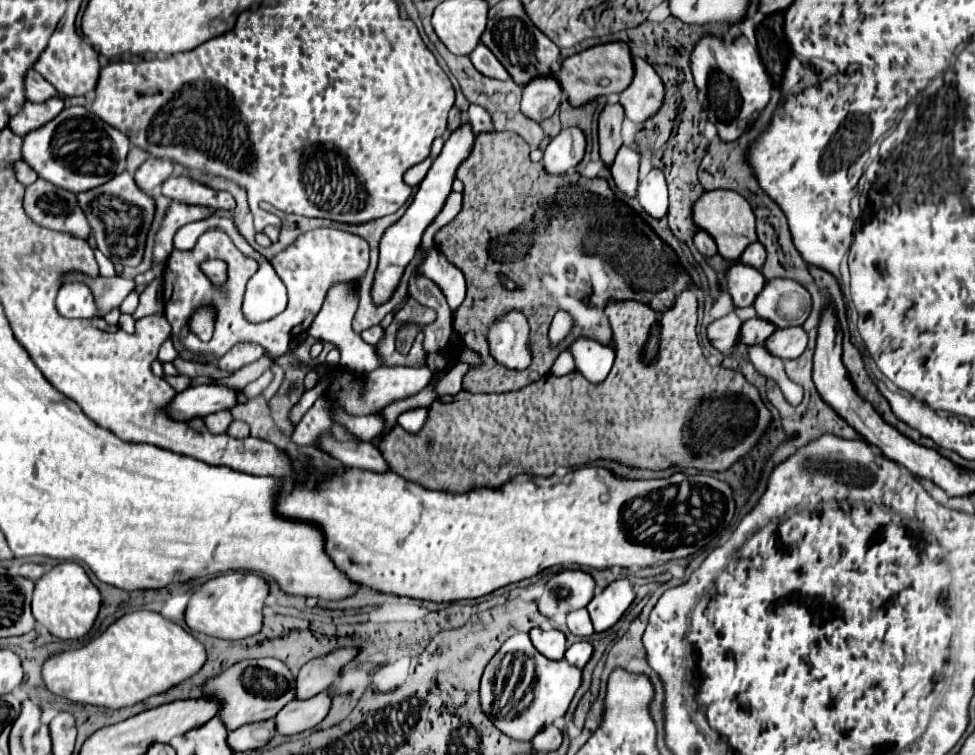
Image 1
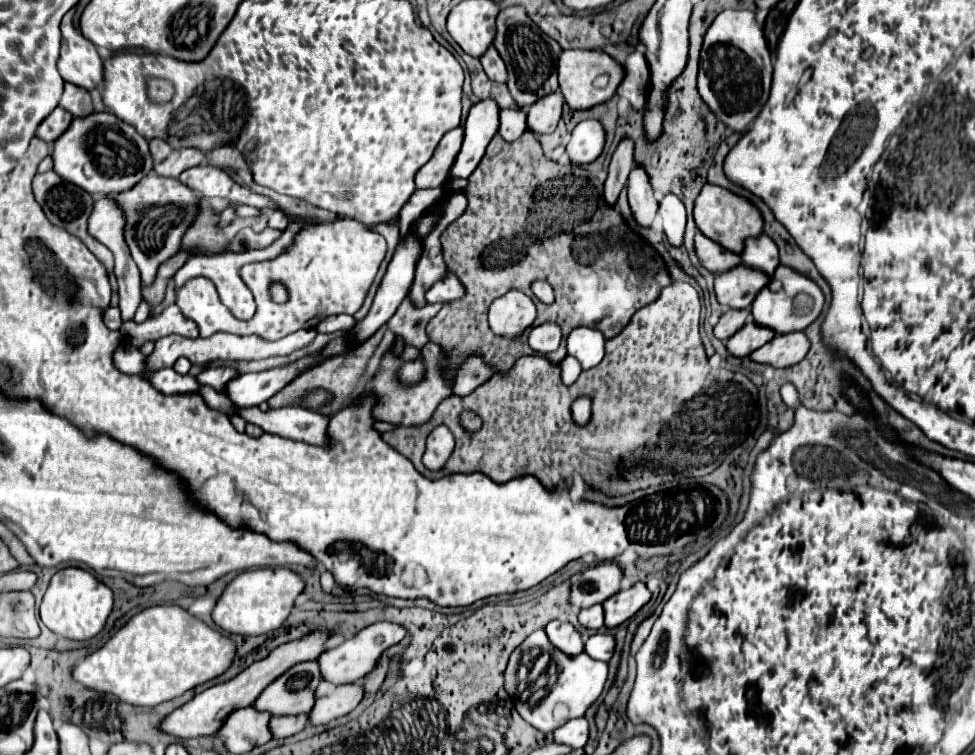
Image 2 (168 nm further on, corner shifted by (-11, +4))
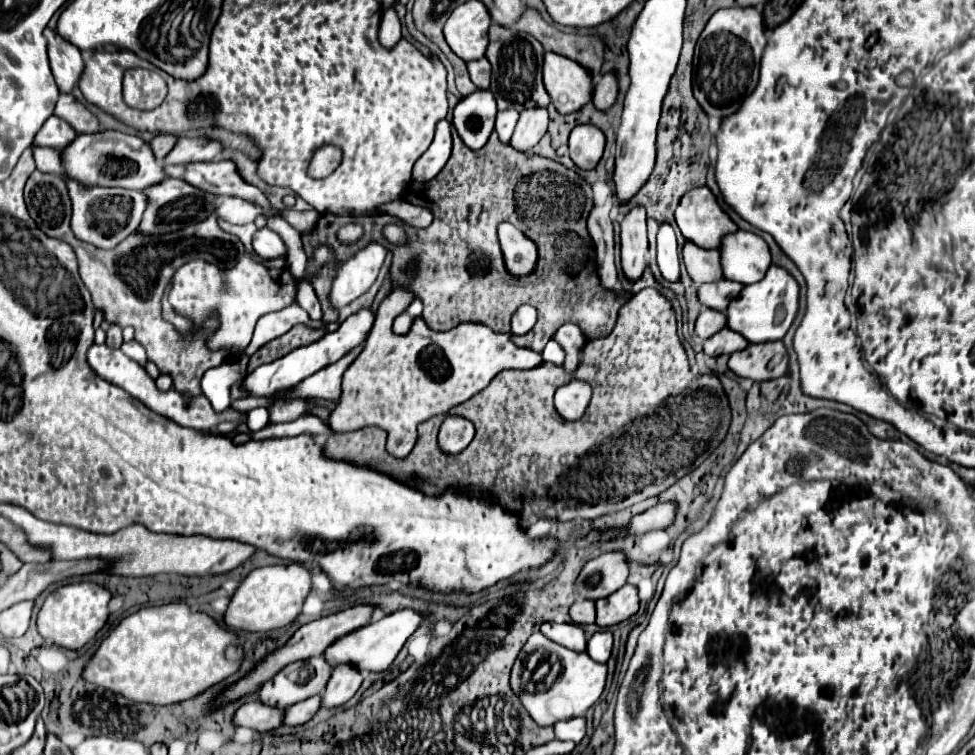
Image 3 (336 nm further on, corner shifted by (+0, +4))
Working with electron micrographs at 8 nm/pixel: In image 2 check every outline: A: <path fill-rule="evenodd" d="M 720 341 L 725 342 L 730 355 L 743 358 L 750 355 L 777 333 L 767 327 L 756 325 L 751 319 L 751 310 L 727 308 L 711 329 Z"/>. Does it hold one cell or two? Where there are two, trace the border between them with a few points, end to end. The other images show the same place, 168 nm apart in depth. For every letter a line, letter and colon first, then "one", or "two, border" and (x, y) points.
A: two, border (750, 319), (738, 330), (725, 342)

